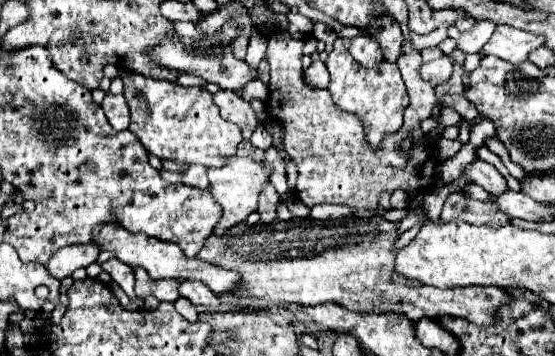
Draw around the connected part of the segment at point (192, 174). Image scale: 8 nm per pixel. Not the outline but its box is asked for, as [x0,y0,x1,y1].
[181,166,209,188]

